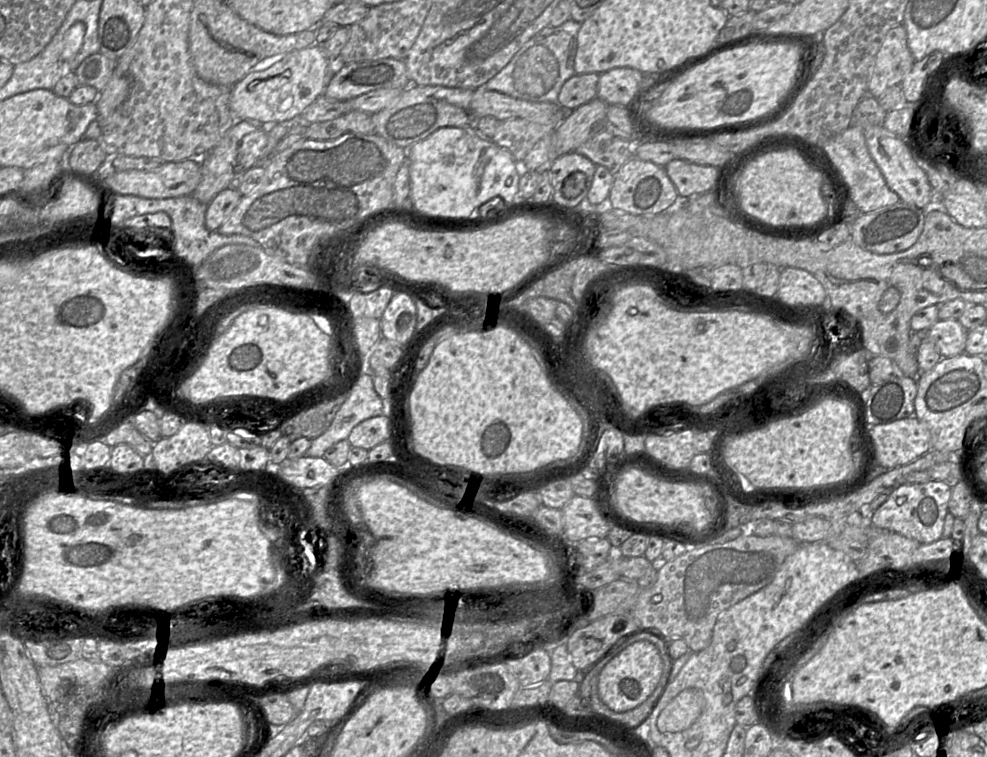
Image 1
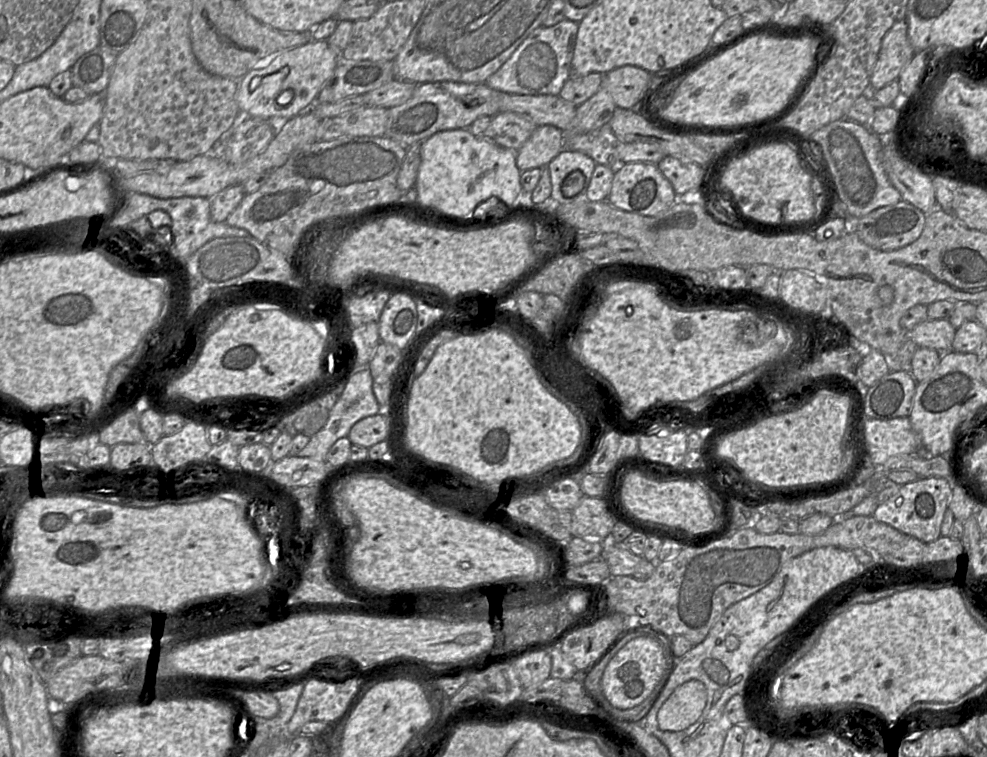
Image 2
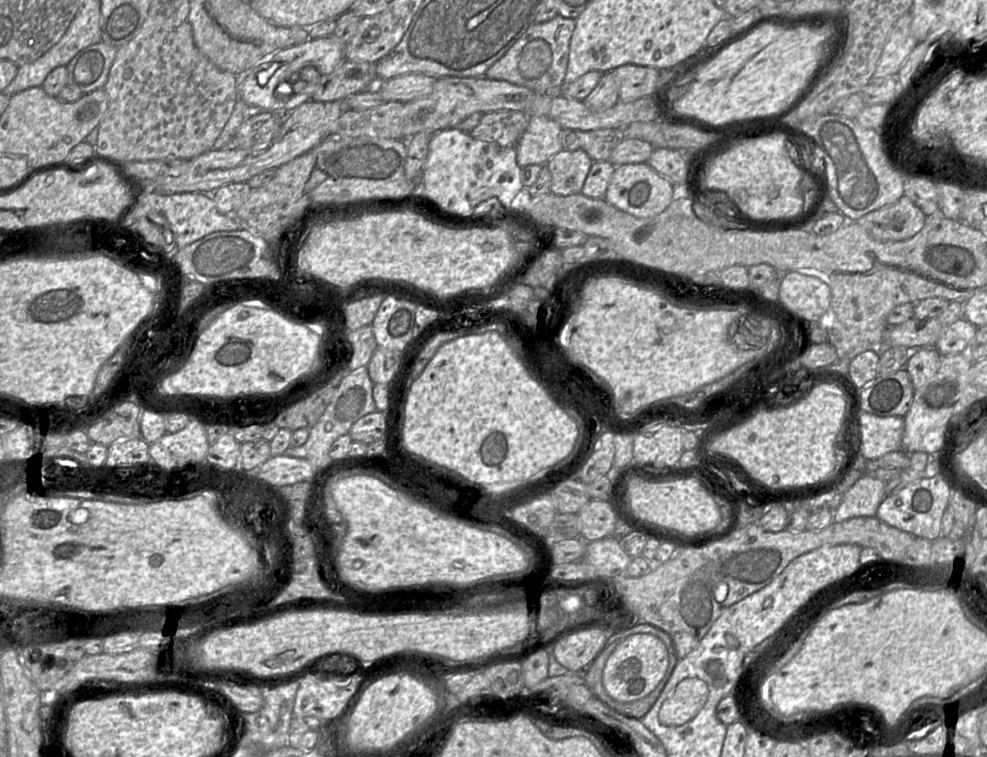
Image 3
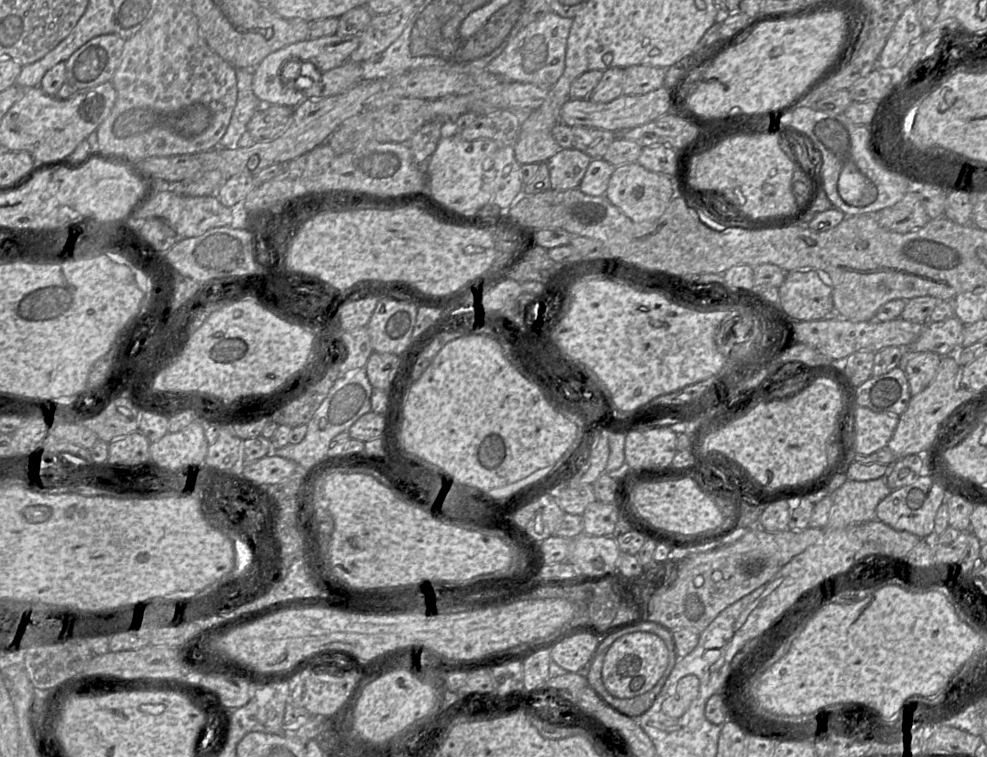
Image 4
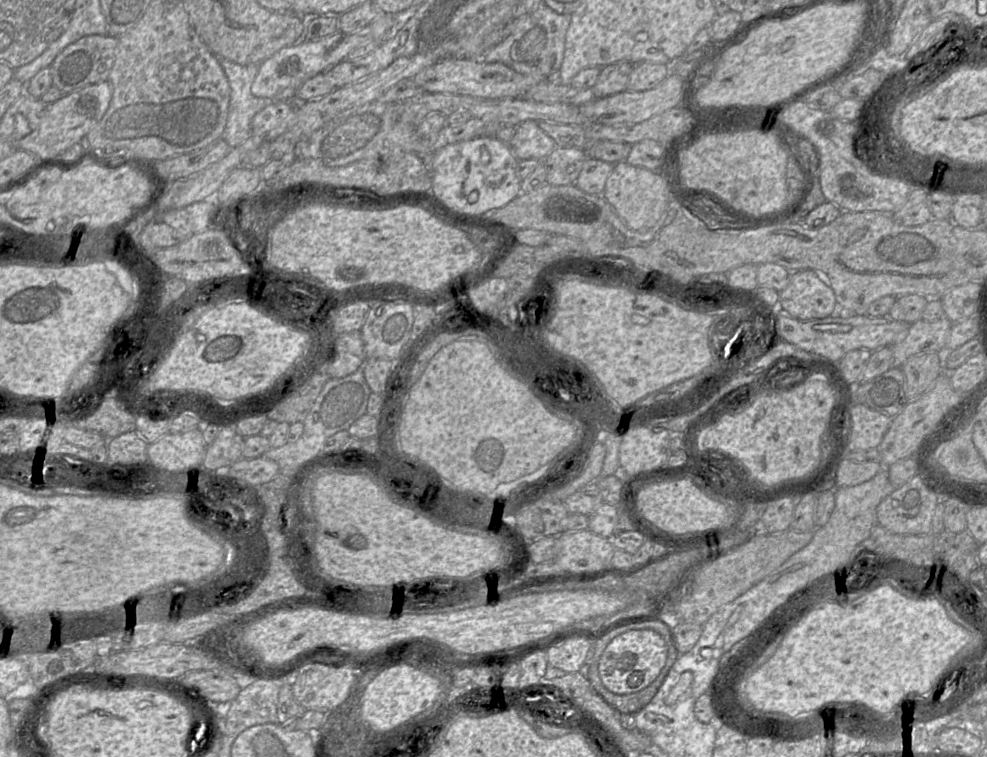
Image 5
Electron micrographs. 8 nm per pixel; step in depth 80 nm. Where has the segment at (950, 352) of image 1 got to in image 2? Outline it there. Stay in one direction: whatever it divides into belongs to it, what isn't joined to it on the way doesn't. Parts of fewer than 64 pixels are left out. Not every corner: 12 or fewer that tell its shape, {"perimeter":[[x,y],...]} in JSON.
{"perimeter":[[926,319],[906,338],[917,347],[952,350],[956,329],[948,319]]}

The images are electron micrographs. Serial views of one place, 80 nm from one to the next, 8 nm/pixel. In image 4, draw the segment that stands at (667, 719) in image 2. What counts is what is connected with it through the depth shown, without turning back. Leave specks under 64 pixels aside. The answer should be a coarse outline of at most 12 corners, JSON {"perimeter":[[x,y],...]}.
{"perimeter":[[686,675],[673,685],[662,712],[681,717],[699,693],[699,679]]}

